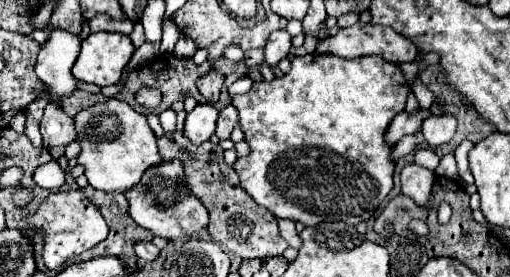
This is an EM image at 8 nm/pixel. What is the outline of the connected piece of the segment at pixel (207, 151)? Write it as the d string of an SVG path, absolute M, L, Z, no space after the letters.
M183 132L165 134L157 140L159 154L165 162L179 160L185 170L185 184L189 190L201 200L201 204L209 210L209 224L207 232L211 238L231 252L235 252L239 258L267 258L267 256L279 256L283 254L289 244L279 236L277 220L267 212L263 206L255 204L247 192L243 192L239 184L239 176L233 172L231 166L223 160L223 148L213 142L203 142L199 146L191 144L183 136Z

